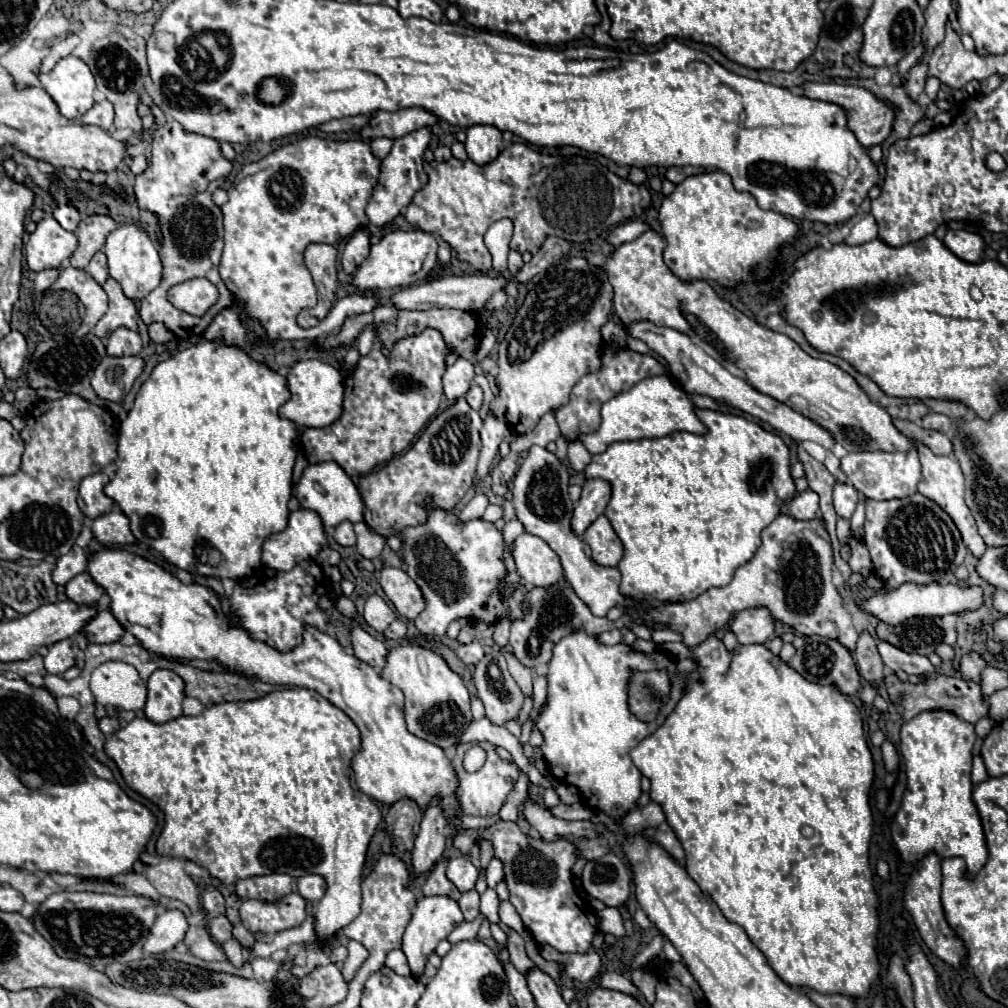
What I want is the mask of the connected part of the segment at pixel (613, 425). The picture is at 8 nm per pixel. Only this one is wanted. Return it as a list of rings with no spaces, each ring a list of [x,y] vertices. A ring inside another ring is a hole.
[[[666,375],[648,377],[636,383],[632,389],[618,393],[616,397],[612,397],[602,405],[600,417],[602,417],[602,423],[596,431],[580,433],[576,437],[576,441],[580,441],[590,453],[602,453],[610,443],[616,443],[616,441],[654,439],[654,437],[664,437],[672,431],[704,433],[704,425],[700,425],[700,419],[696,417],[692,401]]]

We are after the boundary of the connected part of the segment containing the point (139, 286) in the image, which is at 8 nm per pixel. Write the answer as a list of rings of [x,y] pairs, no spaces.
[[[120,225],[116,231],[112,231],[106,239],[104,253],[108,257],[110,277],[122,285],[126,297],[140,301],[152,289],[158,287],[160,275],[162,275],[162,263],[160,263],[160,257],[158,257],[154,243],[150,241],[148,233],[140,225]]]

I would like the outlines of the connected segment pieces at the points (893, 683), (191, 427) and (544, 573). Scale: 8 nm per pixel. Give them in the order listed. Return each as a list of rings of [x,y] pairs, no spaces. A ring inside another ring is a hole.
[[[888,673],[884,677],[884,687],[888,691],[890,701],[896,705],[896,709],[900,711],[904,721],[910,721],[916,713],[922,713],[922,711],[928,711],[928,709],[948,709],[968,723],[976,723],[982,717],[988,717],[988,701],[984,701],[980,685],[962,681],[962,679],[952,677],[952,675],[936,673],[936,675],[930,675],[928,679],[914,685],[914,683],[908,683],[908,681],[900,681],[894,673]]]
[[[202,337],[196,345],[192,345],[188,349],[178,349],[168,359],[160,361],[152,369],[150,377],[142,383],[140,391],[136,393],[134,407],[128,411],[128,417],[120,425],[118,459],[116,459],[118,471],[116,471],[116,477],[104,487],[104,493],[110,499],[114,499],[122,507],[126,517],[130,519],[130,529],[132,529],[134,537],[138,541],[146,543],[148,547],[160,551],[168,563],[172,563],[184,571],[190,571],[190,573],[206,573],[208,571],[208,575],[214,575],[214,577],[218,577],[218,571],[224,571],[224,577],[228,575],[230,579],[250,577],[260,565],[262,543],[266,541],[266,537],[270,537],[272,533],[280,533],[284,529],[284,525],[288,523],[288,499],[290,499],[290,491],[292,491],[292,467],[294,467],[294,461],[298,455],[296,423],[282,419],[278,415],[278,407],[284,405],[288,399],[290,399],[290,391],[288,391],[286,379],[282,375],[272,371],[268,365],[254,361],[240,347],[226,345],[222,339],[204,339]],[[212,549],[216,549],[220,553],[222,561],[214,567],[208,567],[210,565],[208,553]]]
[[[522,533],[514,539],[512,557],[518,575],[528,587],[548,587],[562,577],[562,565],[558,555],[548,543],[532,533]]]

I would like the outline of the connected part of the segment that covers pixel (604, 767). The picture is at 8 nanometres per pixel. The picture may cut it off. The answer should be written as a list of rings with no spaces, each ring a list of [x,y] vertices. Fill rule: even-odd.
[[[586,633],[564,637],[550,661],[546,709],[536,725],[544,735],[542,753],[552,775],[578,787],[588,807],[606,811],[616,819],[636,807],[640,797],[642,773],[632,763],[630,751],[664,723],[664,715],[658,715],[652,723],[632,717],[626,703],[628,695],[624,693],[624,681],[628,681],[632,669],[652,671],[654,653],[640,653],[622,643],[612,647],[600,645]]]

